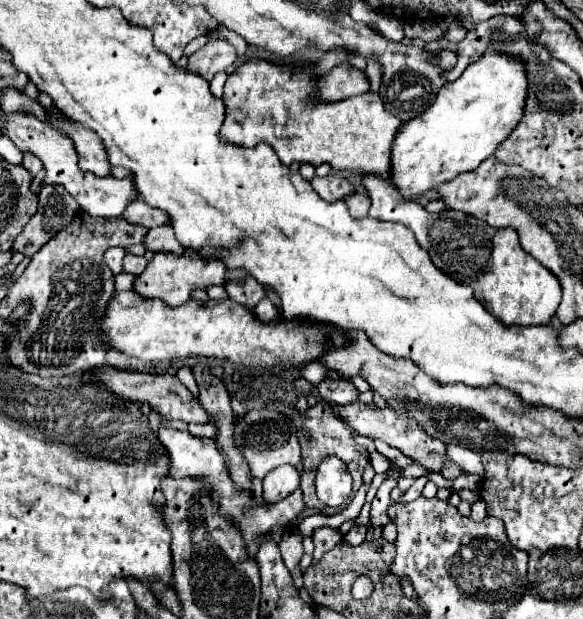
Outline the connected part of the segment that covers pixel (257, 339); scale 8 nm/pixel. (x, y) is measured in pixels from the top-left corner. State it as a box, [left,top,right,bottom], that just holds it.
[99,290,325,368]

